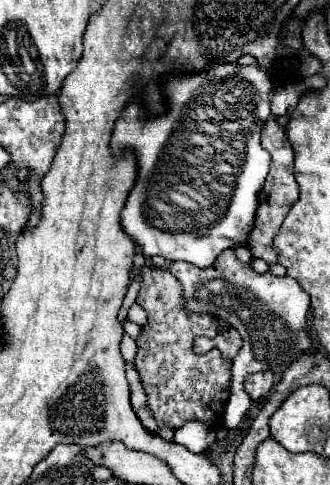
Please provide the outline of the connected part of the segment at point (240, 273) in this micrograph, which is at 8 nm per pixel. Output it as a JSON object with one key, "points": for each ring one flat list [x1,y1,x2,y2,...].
{"points":[[225,250,213,268,197,268,185,262,173,262,171,274,183,286,183,306,189,312,211,314,219,320,229,322,241,336,245,336,243,352,239,352,233,360,233,382,231,396,227,402,227,410,223,414,223,426,233,430,239,426,247,408,251,406,251,398,243,388,247,376,275,368,293,358,293,354,305,352,311,348,311,338,307,334,307,308,309,296,301,290,301,286,289,278,277,278,273,274,257,274,249,264,243,264,235,250]]}

